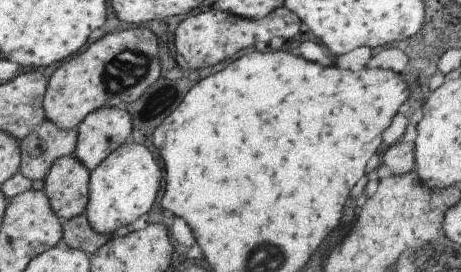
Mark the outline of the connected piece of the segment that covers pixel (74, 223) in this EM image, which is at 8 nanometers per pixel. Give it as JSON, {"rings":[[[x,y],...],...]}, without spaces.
{"rings":[[[85,213],[62,221],[62,241],[67,247],[76,248],[89,255],[102,247],[115,235],[102,235],[89,227]]]}

